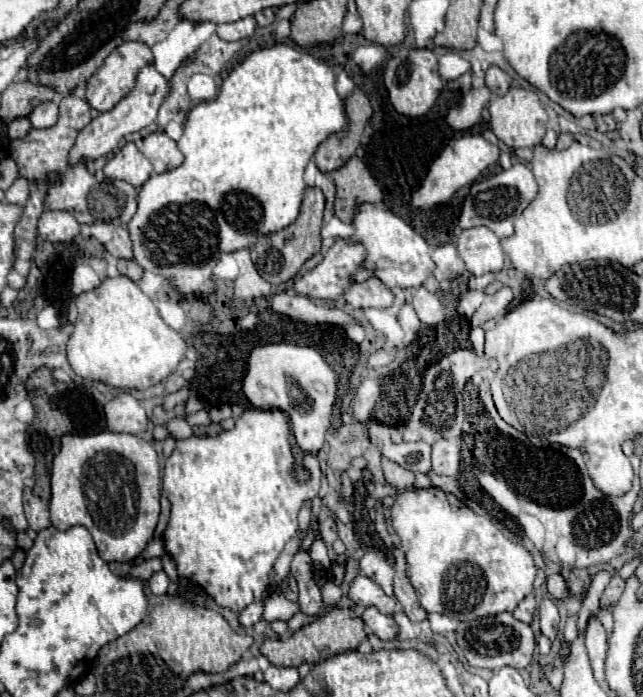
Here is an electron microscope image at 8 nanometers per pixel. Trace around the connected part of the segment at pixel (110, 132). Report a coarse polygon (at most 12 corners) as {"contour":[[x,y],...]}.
{"contour":[[147,64],[133,90],[77,136],[73,162],[95,160],[149,126],[171,80]]}

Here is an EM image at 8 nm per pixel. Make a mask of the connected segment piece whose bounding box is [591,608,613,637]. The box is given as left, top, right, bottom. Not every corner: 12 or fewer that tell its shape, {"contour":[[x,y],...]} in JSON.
{"contour":[[599,608],[591,617],[599,618],[608,634],[613,630],[613,617],[610,612]]}

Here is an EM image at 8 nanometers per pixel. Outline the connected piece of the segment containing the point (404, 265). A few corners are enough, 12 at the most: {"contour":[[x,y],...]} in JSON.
{"contour":[[359,204],[349,242],[389,290],[433,272],[431,248],[383,204]]}

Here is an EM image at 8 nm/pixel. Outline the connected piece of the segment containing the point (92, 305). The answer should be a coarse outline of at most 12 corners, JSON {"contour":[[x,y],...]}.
{"contour":[[127,276],[79,294],[67,358],[145,390],[185,340]]}

